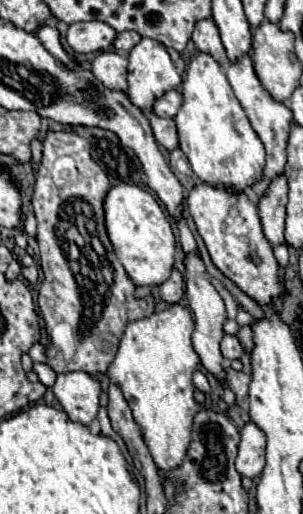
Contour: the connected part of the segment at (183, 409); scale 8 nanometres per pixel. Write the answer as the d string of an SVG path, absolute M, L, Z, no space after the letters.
M170 305L146 319L128 323L118 353L108 367L108 377L120 385L154 463L164 471L182 465L190 445L192 419L202 409L194 401L192 373L200 359L192 347L192 331L194 319L190 309Z

